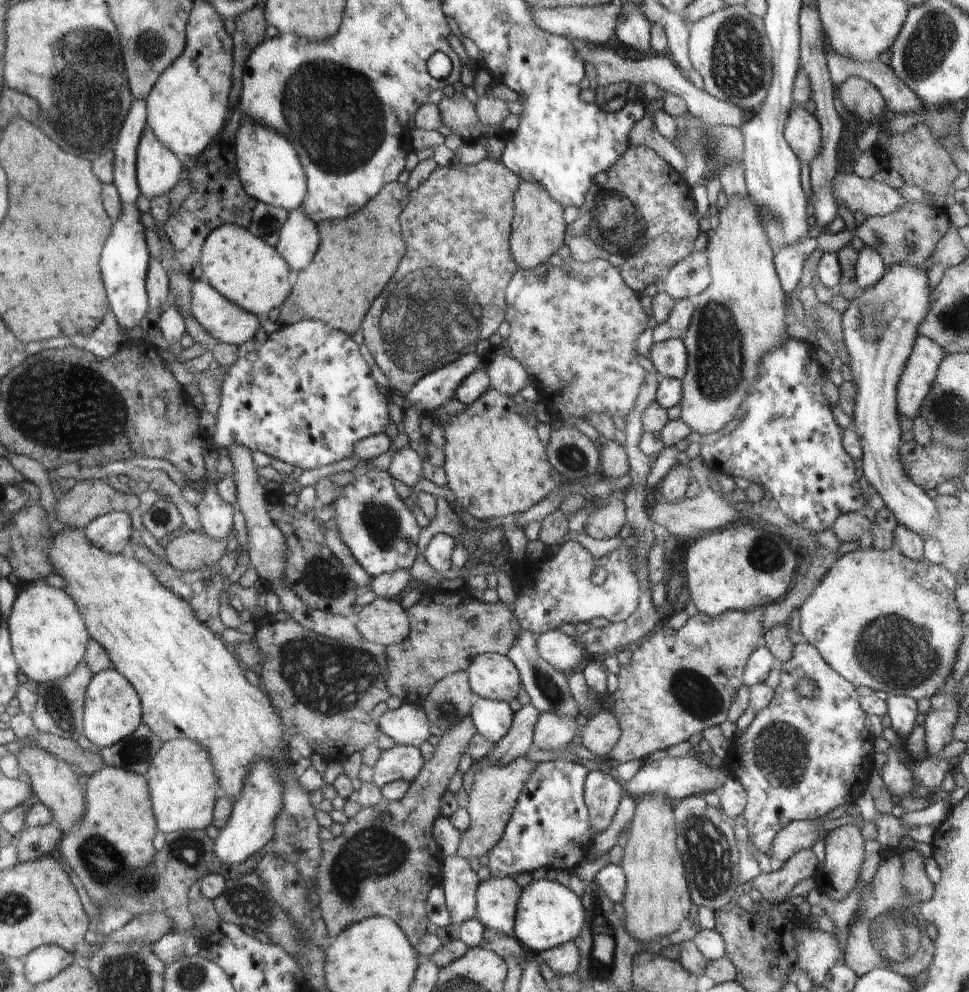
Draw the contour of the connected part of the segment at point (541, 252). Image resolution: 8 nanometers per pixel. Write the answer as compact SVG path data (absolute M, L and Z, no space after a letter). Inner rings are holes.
M521 178L519 190L515 195L515 212L512 228L512 256L522 269L533 269L546 263L546 260L560 250L564 244L565 210L554 200L541 184L534 181L524 181Z

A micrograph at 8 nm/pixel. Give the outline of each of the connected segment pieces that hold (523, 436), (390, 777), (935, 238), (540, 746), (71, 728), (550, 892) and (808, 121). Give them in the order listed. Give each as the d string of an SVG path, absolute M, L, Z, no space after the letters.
M490 387L462 412L442 420L444 472L461 508L476 520L524 512L543 501L560 480L536 431L514 412L514 400Z
M395 745L383 750L372 769L372 783L381 788L398 779L411 782L424 766L418 747Z
M906 201L890 214L866 217L864 223L855 228L854 233L864 246L872 247L880 253L886 268L901 262L920 267L932 256L936 245L947 231L949 222L947 214L936 211L926 203Z
M543 712L535 724L533 741L527 756L536 750L560 750L577 733L577 719L568 715Z
M82 662L79 668L65 679L38 684L36 708L31 714L35 728L60 738L77 741L83 733L83 704L92 676L90 669Z
M532 881L524 887L523 895L519 896L514 935L526 950L537 955L578 938L584 922L586 909L570 888L558 886L557 881Z
M793 106L789 112L783 135L799 160L810 163L819 154L821 143L819 119L804 106Z

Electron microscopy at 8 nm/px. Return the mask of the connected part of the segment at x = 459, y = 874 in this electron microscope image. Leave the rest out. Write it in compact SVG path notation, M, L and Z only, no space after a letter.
M446 856L443 866L443 893L451 916L451 923L458 928L476 918L476 891L481 880L465 858Z

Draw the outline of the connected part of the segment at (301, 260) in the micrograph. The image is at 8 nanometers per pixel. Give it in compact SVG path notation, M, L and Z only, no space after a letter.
M294 209L283 224L276 250L287 260L289 267L302 270L312 262L320 246L320 232L306 211Z

